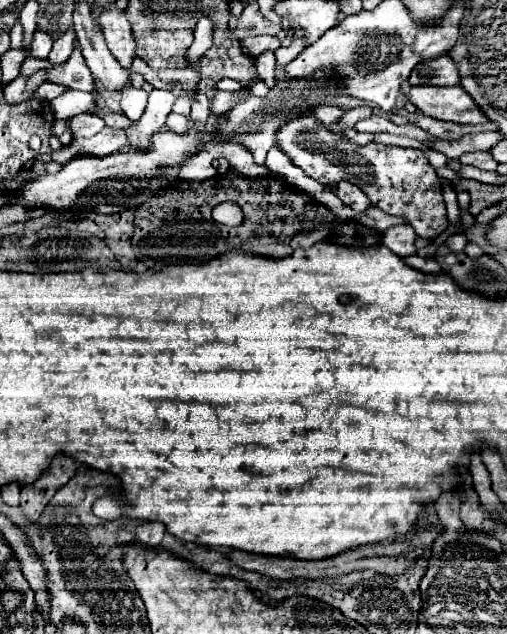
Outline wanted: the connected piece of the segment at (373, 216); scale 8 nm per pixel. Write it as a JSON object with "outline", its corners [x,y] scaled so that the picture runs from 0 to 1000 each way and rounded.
{"outline":[[[728,326],[724,336],[716,336],[716,342],[704,345],[704,349],[716,352],[720,358],[732,358],[732,361],[748,364],[748,368],[763,364],[763,361],[775,358],[775,355],[795,352],[791,342],[767,342],[763,336],[751,336],[751,330],[744,330],[744,326]]]}

